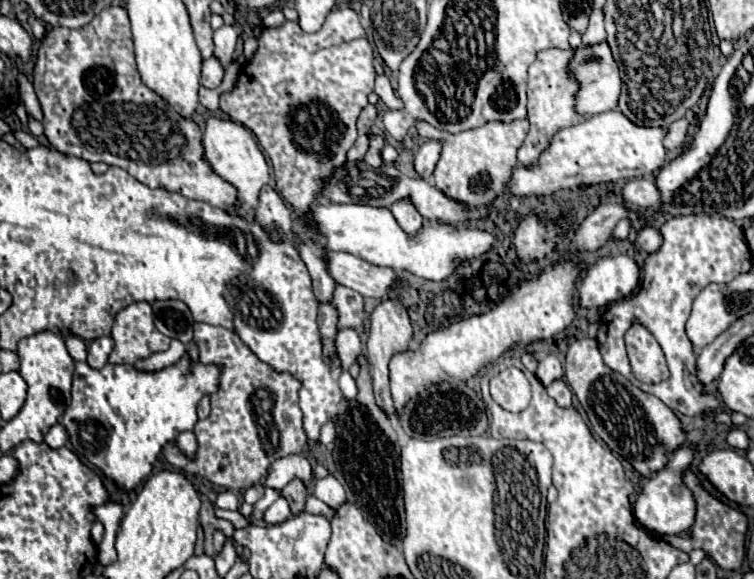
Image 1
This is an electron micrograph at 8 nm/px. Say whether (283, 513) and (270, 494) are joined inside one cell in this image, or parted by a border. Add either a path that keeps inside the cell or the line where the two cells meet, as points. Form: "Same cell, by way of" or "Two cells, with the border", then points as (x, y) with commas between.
Two cells, with the border (261, 522), (265, 510), (280, 497)

